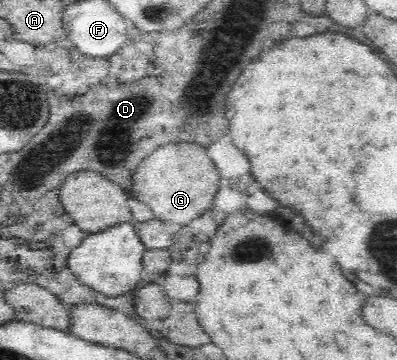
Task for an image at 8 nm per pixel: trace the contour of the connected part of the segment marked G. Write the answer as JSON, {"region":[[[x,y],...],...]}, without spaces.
{"region":[[[168,143],[158,147],[152,155],[148,155],[136,169],[134,173],[134,187],[132,187],[132,197],[143,201],[149,205],[156,218],[168,221],[176,228],[188,226],[195,217],[200,217],[206,210],[211,209],[221,182],[221,175],[208,157],[206,149],[196,143]]]}

